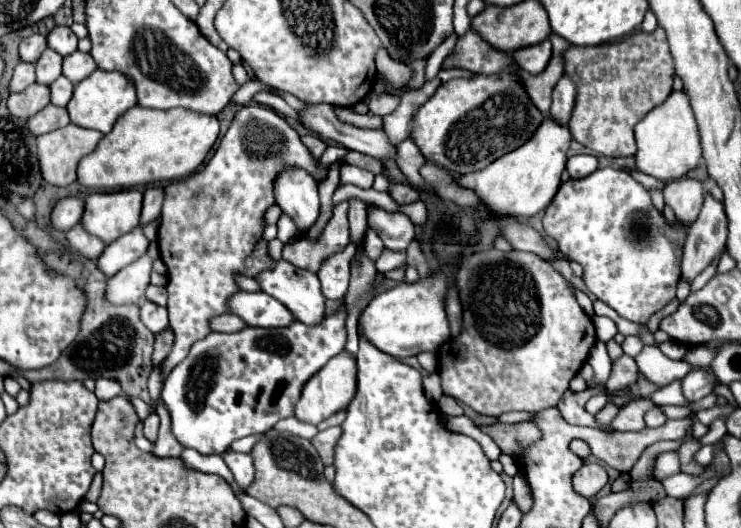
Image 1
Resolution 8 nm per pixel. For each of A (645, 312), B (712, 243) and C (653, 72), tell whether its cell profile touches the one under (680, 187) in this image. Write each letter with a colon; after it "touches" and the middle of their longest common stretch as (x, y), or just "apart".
A: touches (683, 222)
B: touches (700, 210)
C: apart

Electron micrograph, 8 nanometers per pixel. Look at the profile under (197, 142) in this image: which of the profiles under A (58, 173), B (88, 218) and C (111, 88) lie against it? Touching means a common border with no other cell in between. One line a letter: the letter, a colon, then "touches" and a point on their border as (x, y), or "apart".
A: touches (83, 157)
B: touches (114, 190)
C: touches (118, 118)

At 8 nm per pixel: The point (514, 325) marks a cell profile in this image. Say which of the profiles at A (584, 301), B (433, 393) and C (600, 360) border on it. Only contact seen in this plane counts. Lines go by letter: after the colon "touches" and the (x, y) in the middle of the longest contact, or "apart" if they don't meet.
A: touches (579, 304)
B: touches (440, 382)
C: touches (590, 350)

